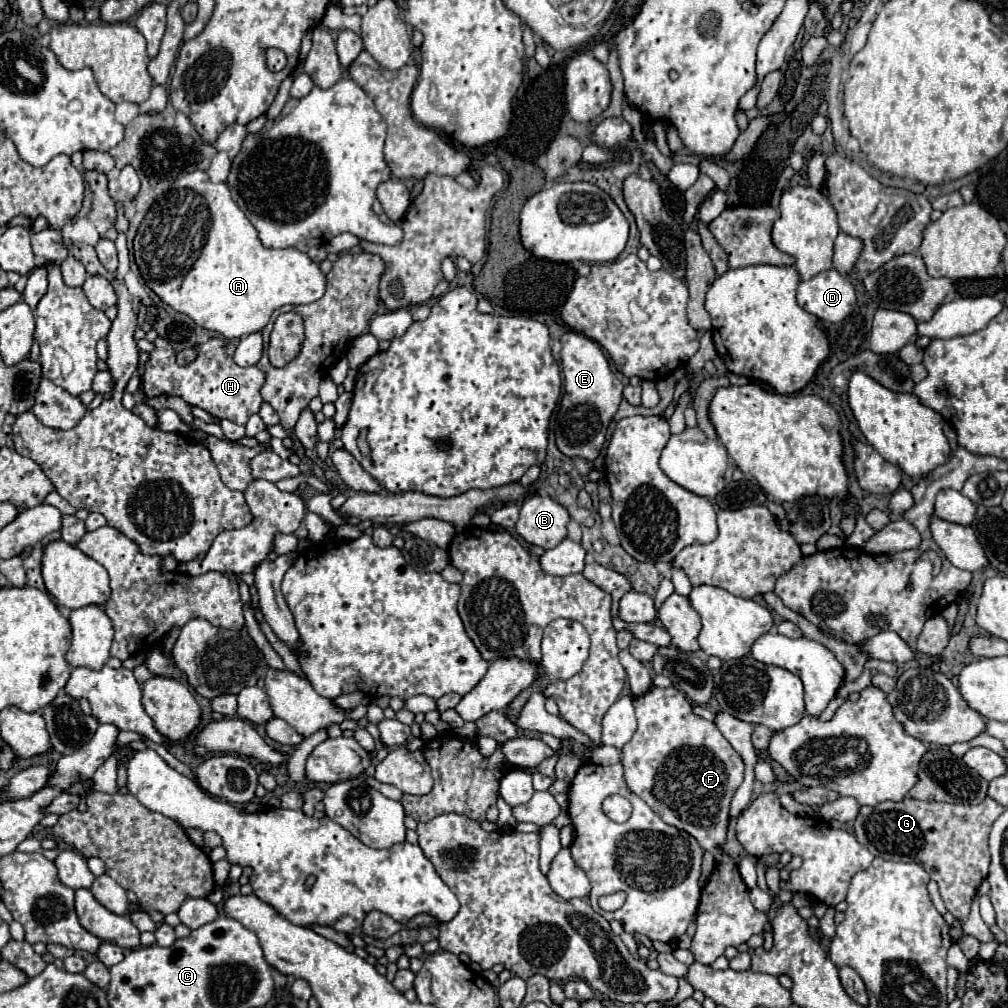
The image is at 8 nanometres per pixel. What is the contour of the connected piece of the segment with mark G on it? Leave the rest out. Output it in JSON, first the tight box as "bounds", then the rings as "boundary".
{"bounds":[854,796,1004,920],"boundary":[[[906,796],[900,802],[882,802],[874,808],[862,806],[854,822],[854,834],[874,856],[892,862],[918,862],[924,866],[932,880],[938,882],[942,900],[952,916],[964,920],[970,912],[970,902],[988,876],[990,852],[988,830],[1004,808],[986,798],[982,804],[946,804],[922,802]]]}

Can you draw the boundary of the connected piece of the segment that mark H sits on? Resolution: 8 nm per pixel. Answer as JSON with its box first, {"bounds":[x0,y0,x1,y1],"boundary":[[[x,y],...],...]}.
{"bounds":[142,338,264,424],"boundary":[[[158,338],[154,342],[154,352],[150,352],[150,360],[146,362],[146,372],[142,378],[142,388],[146,396],[160,396],[160,394],[172,394],[182,396],[190,406],[200,406],[208,414],[216,418],[228,418],[236,424],[246,424],[252,414],[260,410],[264,404],[264,398],[260,396],[260,388],[264,384],[264,372],[256,366],[238,366],[232,360],[234,344],[226,338],[210,338],[196,346],[198,356],[188,366],[178,366],[174,358],[172,346]]]}

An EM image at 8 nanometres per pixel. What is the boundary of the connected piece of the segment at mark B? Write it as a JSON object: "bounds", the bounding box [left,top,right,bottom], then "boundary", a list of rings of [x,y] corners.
{"bounds":[516,494,570,550],"boundary":[[[534,494],[534,496],[526,498],[524,504],[522,504],[520,520],[516,524],[516,532],[528,544],[538,544],[544,550],[548,550],[548,548],[554,548],[556,544],[560,544],[568,536],[568,530],[566,530],[568,522],[570,522],[570,514],[568,514],[568,510],[562,504],[558,504],[550,496],[538,496],[538,494]]]}

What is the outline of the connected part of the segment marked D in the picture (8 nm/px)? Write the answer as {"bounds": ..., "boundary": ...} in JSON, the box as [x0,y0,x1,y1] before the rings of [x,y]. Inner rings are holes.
{"bounds":[798,270,856,322],"boundary":[[[826,270],[820,272],[818,276],[814,276],[812,280],[802,280],[798,286],[798,304],[808,310],[810,314],[818,316],[820,320],[828,320],[828,322],[842,322],[854,308],[856,304],[856,292],[854,286],[850,284],[850,280],[846,276],[842,276],[838,270]]]}

